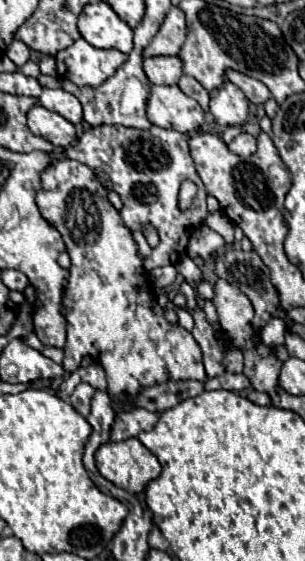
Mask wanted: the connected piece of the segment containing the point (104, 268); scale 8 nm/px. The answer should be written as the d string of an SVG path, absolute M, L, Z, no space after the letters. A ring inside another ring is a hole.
M73 159L53 161L41 175L37 205L41 215L61 233L71 257L69 281L63 291L63 315L67 319L67 343L62 361L65 371L72 373L77 370L86 356L101 363L107 373L107 393L119 413L133 409L133 399L145 387L179 379L207 381L199 343L187 329L165 319L165 309L151 291L149 273L143 269L143 257L137 251L137 243L125 227L119 211L109 203L107 191L99 183L97 175L87 165Z

